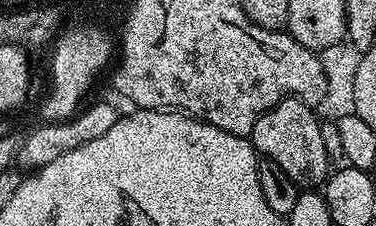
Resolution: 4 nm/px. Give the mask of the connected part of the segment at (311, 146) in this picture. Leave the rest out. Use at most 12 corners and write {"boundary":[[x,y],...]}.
{"boundary":[[285,96],[248,137],[259,157],[276,162],[302,190],[332,172],[323,121]]}

